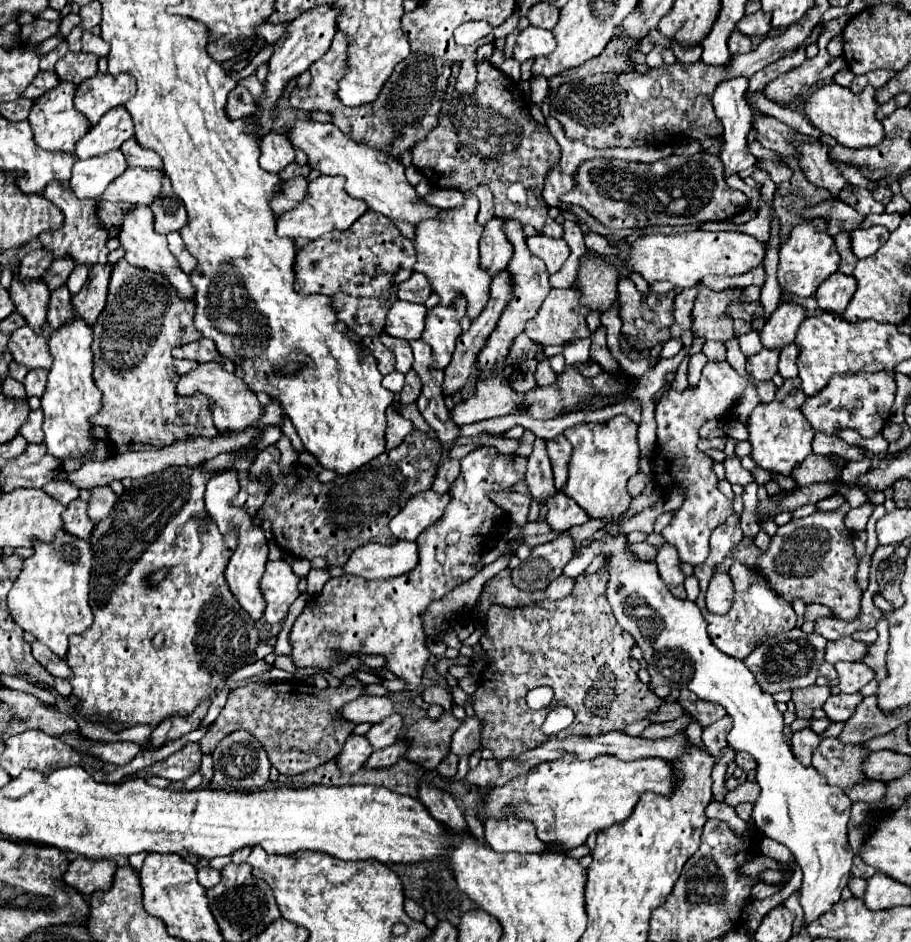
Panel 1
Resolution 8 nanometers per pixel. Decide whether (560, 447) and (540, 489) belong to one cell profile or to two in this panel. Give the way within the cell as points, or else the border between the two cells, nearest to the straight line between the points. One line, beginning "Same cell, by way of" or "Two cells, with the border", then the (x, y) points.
Two cells, with the border (547, 442), (548, 455), (550, 456), (550, 461), (552, 462), (553, 476), (555, 479), (555, 486), (557, 487), (557, 490)

